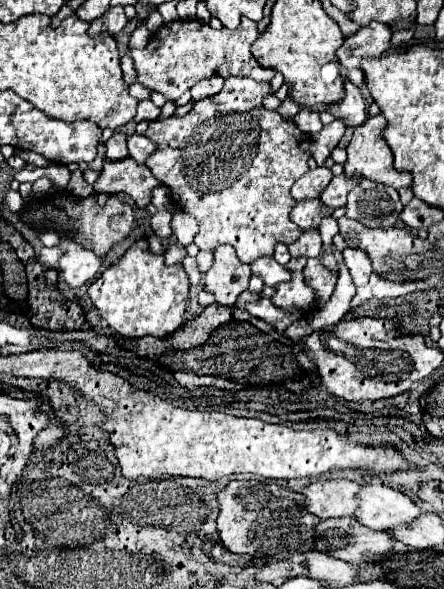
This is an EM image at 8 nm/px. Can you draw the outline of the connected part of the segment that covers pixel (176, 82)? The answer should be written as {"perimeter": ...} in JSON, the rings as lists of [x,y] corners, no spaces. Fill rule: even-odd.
{"perimeter":[[[242,19],[236,29],[220,29],[214,31],[210,25],[202,25],[194,21],[172,21],[164,23],[150,39],[144,49],[128,49],[128,55],[134,59],[134,69],[138,81],[146,85],[150,91],[162,93],[166,99],[176,101],[182,93],[190,91],[198,81],[220,75],[228,77],[252,77],[256,81],[270,83],[276,75],[272,69],[264,69],[250,53],[252,43],[258,37],[256,23],[250,19]]]}

